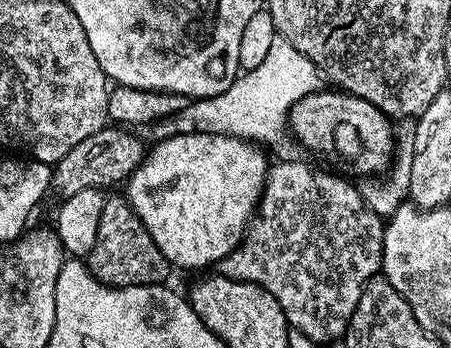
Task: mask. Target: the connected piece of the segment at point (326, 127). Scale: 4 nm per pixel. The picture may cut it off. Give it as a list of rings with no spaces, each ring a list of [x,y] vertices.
[[[328,87],[298,99],[288,113],[287,128],[291,136],[293,133],[297,137],[295,140],[301,150],[309,149],[325,157],[330,164],[337,165],[332,167],[345,169],[340,170],[345,174],[361,173],[361,178],[368,179],[389,172],[398,148],[398,137],[395,132],[392,134],[392,125],[390,118],[374,107],[371,99],[358,99]]]

